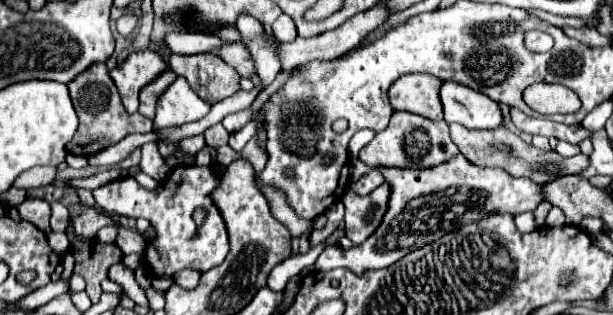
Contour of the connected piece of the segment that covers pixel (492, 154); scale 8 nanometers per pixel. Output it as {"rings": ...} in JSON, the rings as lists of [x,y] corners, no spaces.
{"rings":[[[451,123],[451,139],[453,143],[459,147],[459,151],[473,163],[479,167],[501,167],[505,169],[509,175],[513,177],[527,177],[531,181],[535,181],[537,185],[547,185],[549,181],[563,177],[563,175],[571,175],[571,173],[581,173],[589,167],[589,157],[579,153],[573,157],[561,157],[557,151],[549,149],[537,149],[533,145],[527,145],[519,135],[511,133],[509,129],[501,127],[501,129],[493,129],[493,131],[471,131],[465,129],[463,125]]]}

